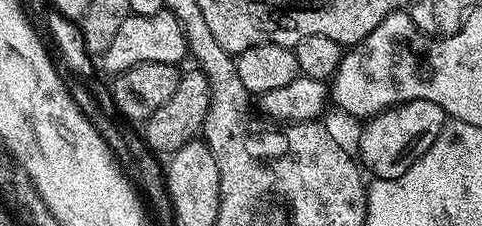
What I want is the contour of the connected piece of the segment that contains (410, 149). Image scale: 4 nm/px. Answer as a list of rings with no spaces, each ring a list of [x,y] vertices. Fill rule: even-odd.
[[[430,98],[390,105],[378,111],[363,125],[357,157],[367,171],[371,170],[374,178],[398,178],[416,159],[424,156],[428,148],[432,148],[436,136],[440,136],[447,121],[446,111],[441,110]]]

